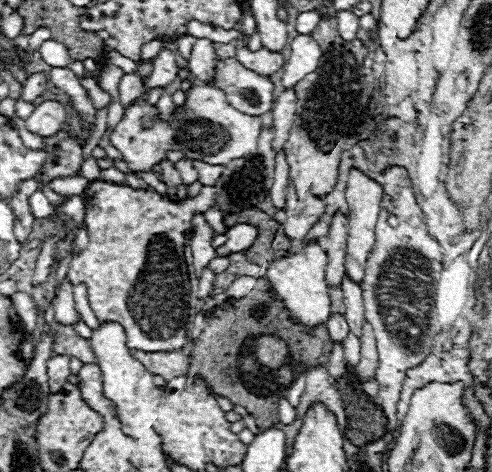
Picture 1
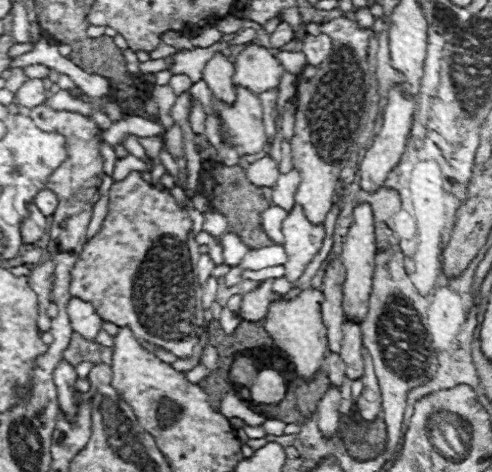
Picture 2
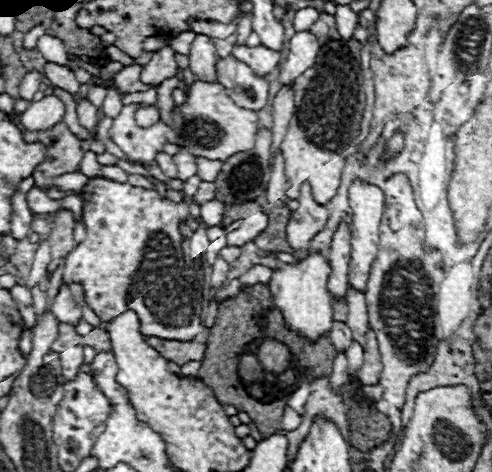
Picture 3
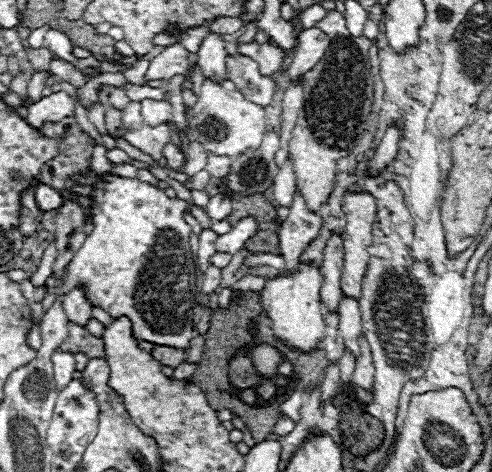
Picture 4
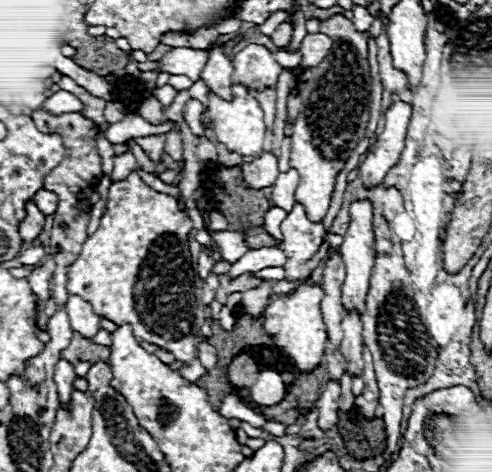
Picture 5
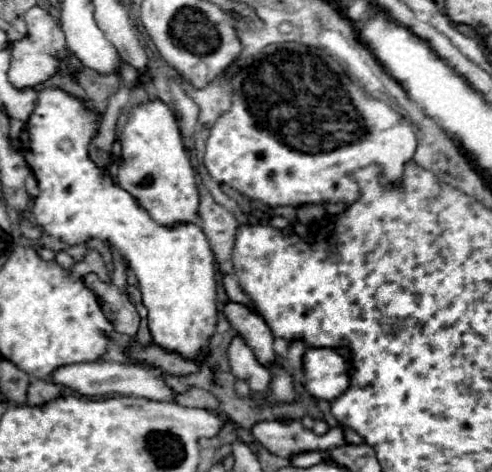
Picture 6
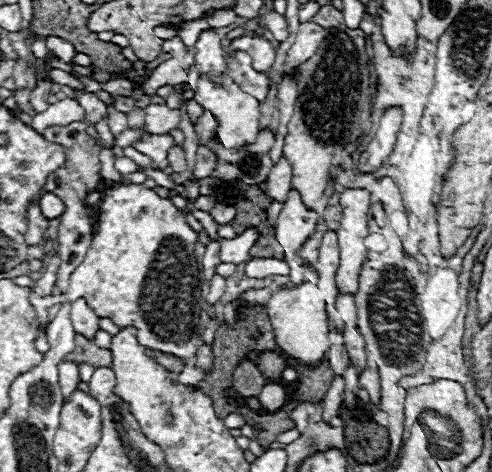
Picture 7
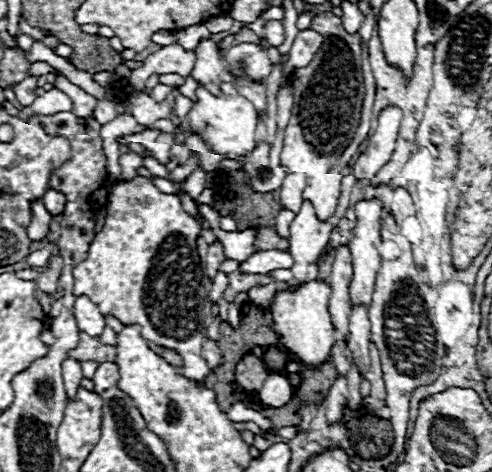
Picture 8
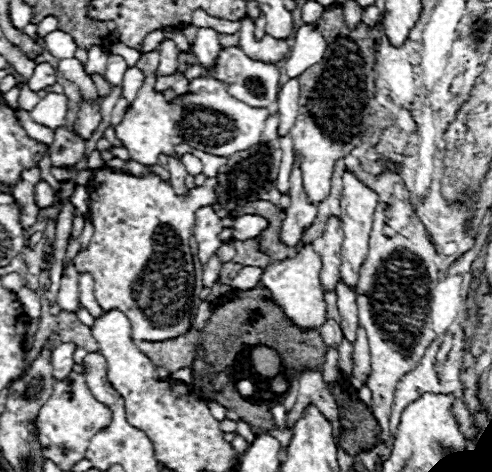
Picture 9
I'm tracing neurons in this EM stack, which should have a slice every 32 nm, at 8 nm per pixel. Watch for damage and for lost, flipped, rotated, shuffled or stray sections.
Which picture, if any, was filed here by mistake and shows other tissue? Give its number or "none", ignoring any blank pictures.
6

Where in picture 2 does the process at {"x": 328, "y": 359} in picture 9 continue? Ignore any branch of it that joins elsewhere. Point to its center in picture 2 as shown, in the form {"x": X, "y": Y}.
{"x": 328, "y": 411}

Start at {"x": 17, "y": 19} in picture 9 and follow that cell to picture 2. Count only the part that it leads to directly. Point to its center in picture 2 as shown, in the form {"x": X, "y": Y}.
{"x": 0, "y": 7}

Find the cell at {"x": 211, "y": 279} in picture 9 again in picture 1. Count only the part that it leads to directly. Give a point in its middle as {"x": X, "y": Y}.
{"x": 207, "y": 280}

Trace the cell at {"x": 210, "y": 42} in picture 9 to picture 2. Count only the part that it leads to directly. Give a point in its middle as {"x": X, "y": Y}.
{"x": 218, "y": 73}

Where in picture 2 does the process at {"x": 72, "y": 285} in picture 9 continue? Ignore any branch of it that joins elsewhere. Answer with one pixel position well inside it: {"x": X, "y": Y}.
{"x": 86, "y": 322}

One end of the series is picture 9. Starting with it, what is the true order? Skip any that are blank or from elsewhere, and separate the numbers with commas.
9, 1, 3, 4, 7, 8, 5, 2

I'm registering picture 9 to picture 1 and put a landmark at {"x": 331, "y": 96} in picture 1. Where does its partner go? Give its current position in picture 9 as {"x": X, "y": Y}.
{"x": 336, "y": 87}

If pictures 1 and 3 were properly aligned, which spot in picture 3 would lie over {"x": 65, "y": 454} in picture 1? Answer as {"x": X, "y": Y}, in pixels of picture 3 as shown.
{"x": 78, "y": 441}

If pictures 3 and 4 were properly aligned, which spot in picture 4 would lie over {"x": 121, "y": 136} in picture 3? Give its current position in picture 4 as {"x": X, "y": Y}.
{"x": 129, "y": 132}

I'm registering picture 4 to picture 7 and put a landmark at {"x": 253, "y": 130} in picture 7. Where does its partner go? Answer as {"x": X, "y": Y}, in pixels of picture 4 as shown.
{"x": 258, "y": 137}

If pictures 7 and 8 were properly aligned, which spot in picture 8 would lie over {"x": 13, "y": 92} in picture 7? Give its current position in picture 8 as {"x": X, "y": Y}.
{"x": 0, "y": 84}

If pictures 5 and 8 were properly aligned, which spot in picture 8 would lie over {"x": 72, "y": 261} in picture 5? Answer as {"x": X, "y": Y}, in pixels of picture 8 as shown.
{"x": 80, "y": 262}

